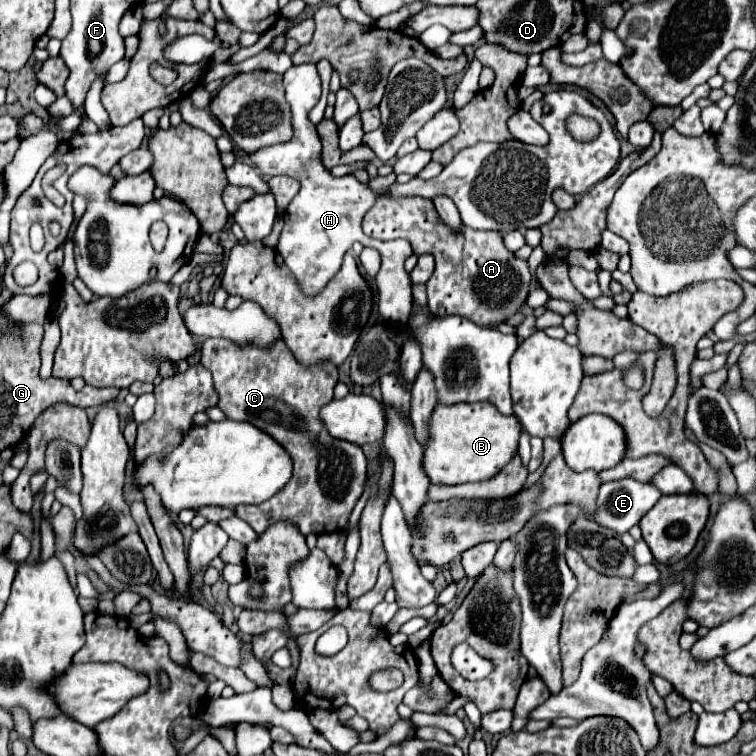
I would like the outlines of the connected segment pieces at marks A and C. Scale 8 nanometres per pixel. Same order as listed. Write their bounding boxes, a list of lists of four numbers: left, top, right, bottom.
[[363,198,531,328],[201,338,367,536]]

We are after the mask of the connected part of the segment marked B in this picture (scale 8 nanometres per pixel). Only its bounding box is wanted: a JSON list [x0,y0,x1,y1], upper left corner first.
[423,402,521,484]

